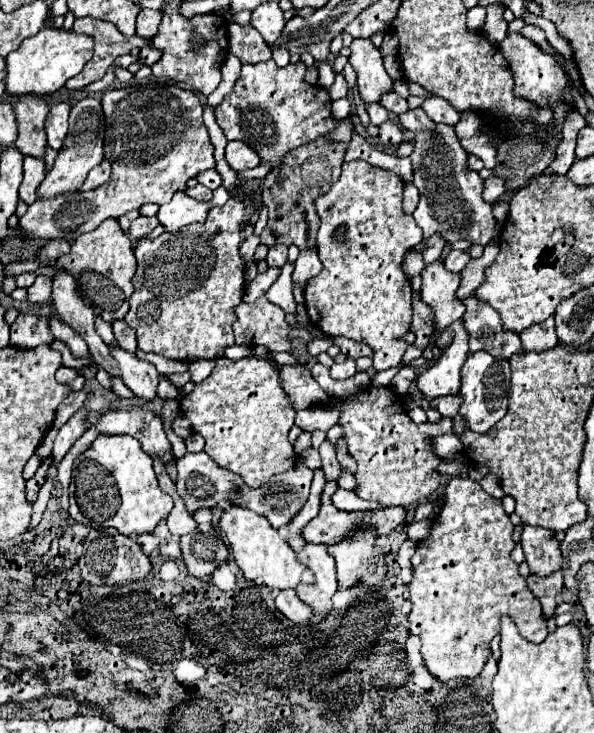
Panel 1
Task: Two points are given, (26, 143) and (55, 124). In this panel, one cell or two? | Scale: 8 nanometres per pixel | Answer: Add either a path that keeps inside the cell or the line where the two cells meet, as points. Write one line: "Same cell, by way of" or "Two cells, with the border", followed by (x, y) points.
Two cells, with the border (48, 147), (48, 139), (46, 139), (46, 130), (44, 127), (44, 123), (47, 114), (49, 113), (51, 104)

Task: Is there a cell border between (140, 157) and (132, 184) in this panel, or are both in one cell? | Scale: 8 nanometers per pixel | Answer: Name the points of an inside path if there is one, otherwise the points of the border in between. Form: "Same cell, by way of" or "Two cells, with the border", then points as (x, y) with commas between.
Same cell, by way of (134, 171)

